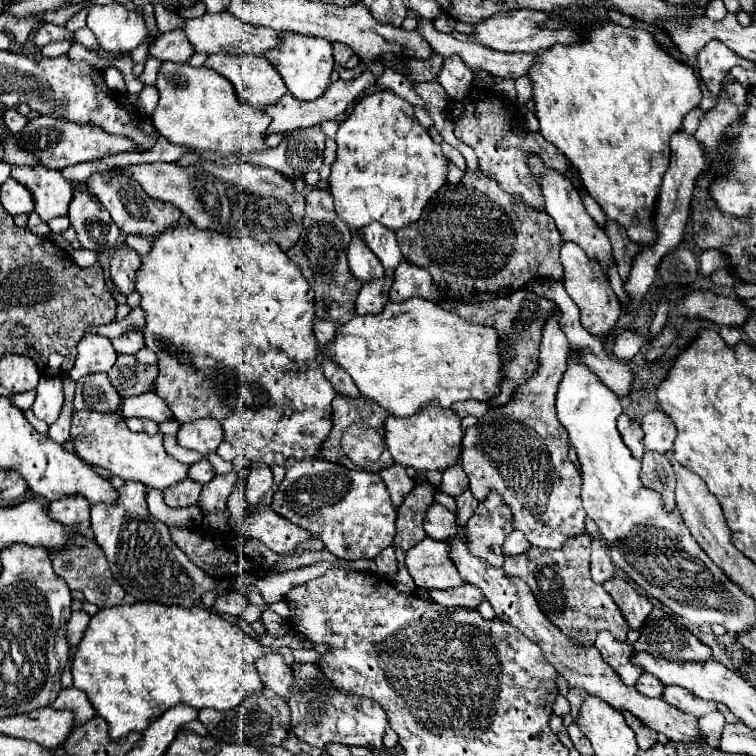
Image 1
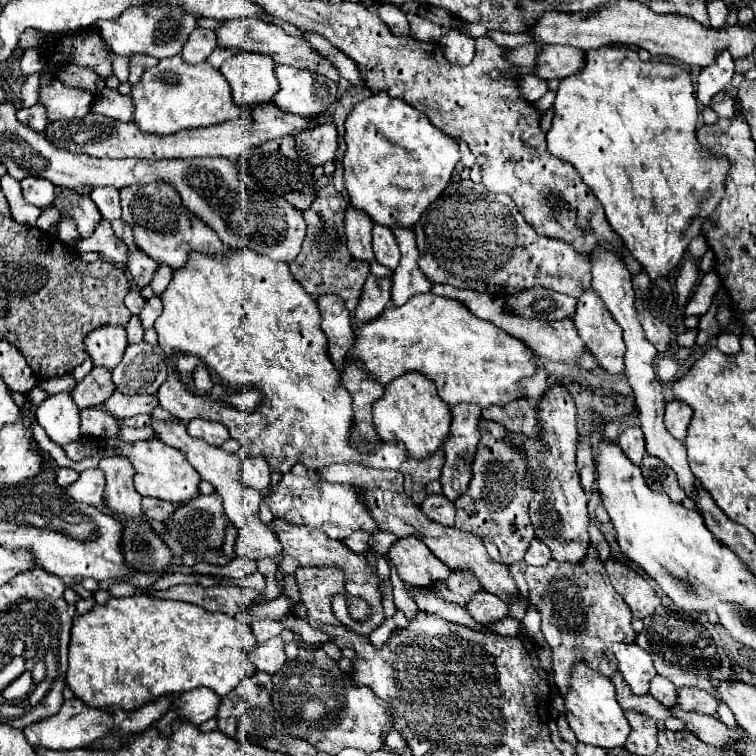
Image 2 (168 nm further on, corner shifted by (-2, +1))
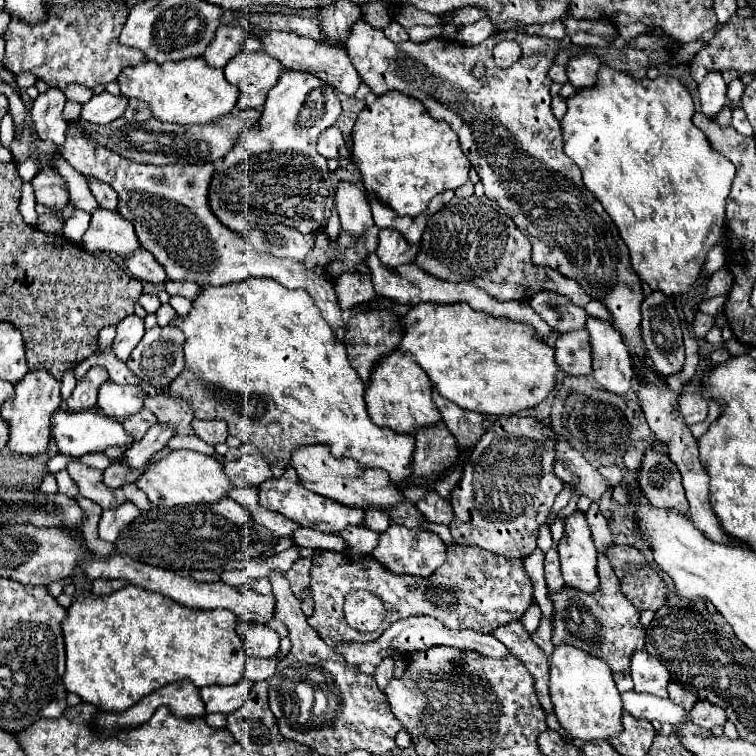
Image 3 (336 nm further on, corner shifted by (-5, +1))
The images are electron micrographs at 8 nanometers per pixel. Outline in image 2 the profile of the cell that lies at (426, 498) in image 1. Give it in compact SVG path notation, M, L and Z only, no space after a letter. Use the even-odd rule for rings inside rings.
M439 448L429 458L423 458L423 460L407 458L407 462L401 464L401 472L405 476L403 488L405 488L407 496L411 496L415 500L415 504L421 504L421 500L427 496L425 484L439 478L443 462L445 462L445 452L443 452L443 448Z

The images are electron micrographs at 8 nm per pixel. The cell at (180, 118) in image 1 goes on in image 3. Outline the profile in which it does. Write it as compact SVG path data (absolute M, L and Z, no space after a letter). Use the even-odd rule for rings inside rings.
M190 58L182 62L142 62L132 68L124 68L118 76L120 92L126 98L138 98L152 110L152 118L172 124L204 124L230 114L238 100L238 90L224 80L222 68L208 66L202 58Z

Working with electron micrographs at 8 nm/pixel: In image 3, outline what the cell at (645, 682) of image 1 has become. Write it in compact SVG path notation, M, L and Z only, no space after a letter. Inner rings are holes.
M674 680L668 684L668 698L670 698L674 704L678 704L678 706L686 708L686 710L690 710L690 708L694 706L694 700L698 700L698 698L696 698L696 694L688 692L688 690L686 690L686 688L682 688L680 684L676 684Z

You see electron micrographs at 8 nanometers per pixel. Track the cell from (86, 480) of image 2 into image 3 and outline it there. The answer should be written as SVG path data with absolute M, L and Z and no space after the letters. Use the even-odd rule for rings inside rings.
M110 464L104 472L102 472L102 482L108 486L108 488L120 488L128 482L134 482L138 476L142 474L142 470L134 472L134 476L130 476L130 470L124 468L122 464Z

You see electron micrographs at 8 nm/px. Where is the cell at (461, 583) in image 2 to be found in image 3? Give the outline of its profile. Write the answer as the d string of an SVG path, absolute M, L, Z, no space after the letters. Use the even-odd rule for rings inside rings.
M448 546L448 556L442 568L426 580L414 576L402 576L390 572L372 556L350 558L344 552L316 548L312 554L312 594L314 614L308 624L322 636L322 640L334 648L338 642L368 642L378 640L380 634L396 620L412 614L430 614L442 620L450 628L472 628L478 632L492 632L494 628L518 620L532 606L532 582L524 572L522 560L508 560L504 556L490 554L478 546ZM350 590L368 590L384 602L386 618L380 634L362 634L348 626L342 604Z

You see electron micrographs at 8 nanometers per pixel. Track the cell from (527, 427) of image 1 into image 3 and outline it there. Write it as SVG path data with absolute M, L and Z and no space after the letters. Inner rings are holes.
M580 510L564 518L564 534L556 548L560 554L562 576L566 580L566 586L574 586L582 592L594 592L598 588L598 552L590 538L586 516Z

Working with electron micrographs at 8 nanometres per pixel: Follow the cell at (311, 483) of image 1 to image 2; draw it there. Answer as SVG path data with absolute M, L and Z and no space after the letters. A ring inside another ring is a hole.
M295 464L287 474L283 474L283 478L271 488L265 504L275 518L295 526L317 528L337 540L345 540L355 530L367 530L371 534L377 532L377 522L369 516L367 506L363 504L359 492L353 486L325 482L309 468L303 468L303 464Z

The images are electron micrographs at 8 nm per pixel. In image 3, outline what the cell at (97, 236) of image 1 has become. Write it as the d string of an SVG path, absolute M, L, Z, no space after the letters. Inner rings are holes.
M138 248L138 252L132 252L122 258L124 268L130 276L144 280L144 282L162 282L166 280L164 268L154 260L154 256L146 248Z

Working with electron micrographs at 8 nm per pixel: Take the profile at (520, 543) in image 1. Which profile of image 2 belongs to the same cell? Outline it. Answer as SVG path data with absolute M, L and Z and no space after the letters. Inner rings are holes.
M531 540L527 552L525 552L525 562L531 564L531 566L545 566L551 558L551 552L549 548L541 542L541 540Z

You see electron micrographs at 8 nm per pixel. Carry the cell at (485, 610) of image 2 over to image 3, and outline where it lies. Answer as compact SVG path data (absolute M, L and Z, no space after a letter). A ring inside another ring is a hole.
M512 620L508 624L498 626L492 632L494 638L498 638L514 656L518 656L526 668L530 668L530 674L534 676L534 686L536 692L540 696L540 704L544 708L544 712L552 712L552 700L550 700L550 692L548 692L548 660L542 654L542 650L538 646L534 646L534 642L530 640L530 634L524 630L520 620Z

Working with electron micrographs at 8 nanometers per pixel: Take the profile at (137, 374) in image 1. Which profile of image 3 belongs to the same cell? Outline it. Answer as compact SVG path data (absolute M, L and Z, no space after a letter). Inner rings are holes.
M152 328L146 330L140 344L128 358L130 372L144 384L156 388L168 388L168 384L182 372L184 336L176 328Z

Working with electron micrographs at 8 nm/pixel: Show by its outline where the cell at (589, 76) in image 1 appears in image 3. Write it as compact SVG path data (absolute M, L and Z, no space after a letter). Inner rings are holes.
M602 64L596 84L588 86L588 88L580 88L574 96L570 96L566 100L566 104L568 104L568 112L560 120L562 136L564 136L564 152L582 170L582 180L584 180L586 188L600 200L600 204L604 206L604 210L608 212L612 222L618 226L618 232L620 232L622 240L630 248L630 258L632 258L634 272L652 290L662 290L664 294L684 294L684 292L688 292L688 288L700 276L706 250L710 246L714 246L718 240L722 240L722 234L724 234L724 206L726 206L726 198L730 194L730 186L732 186L732 180L734 180L734 174L736 174L736 166L730 164L730 160L724 158L720 152L716 152L712 148L712 144L708 142L708 138L704 136L704 132L694 126L694 122L692 122L694 102L692 102L690 92L686 90L686 86L678 78L668 76L668 74L660 74L654 80L634 78L628 72L620 72L620 70L614 70L606 64Z

